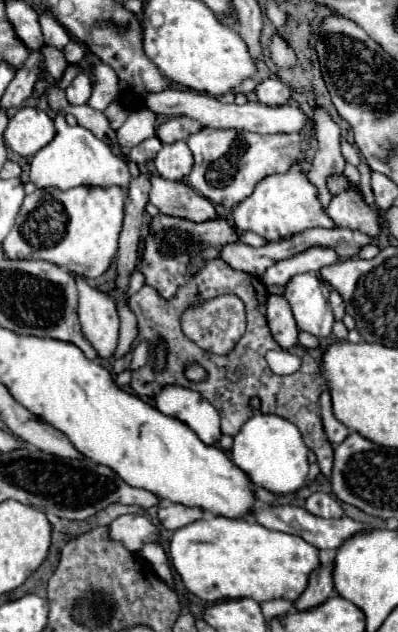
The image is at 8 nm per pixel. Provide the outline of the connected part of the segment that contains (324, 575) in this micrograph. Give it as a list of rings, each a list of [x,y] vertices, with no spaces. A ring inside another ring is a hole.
[[[319,566],[311,576],[309,576],[309,586],[307,590],[295,600],[297,610],[311,610],[323,604],[331,594],[333,594],[333,574],[331,566]]]

